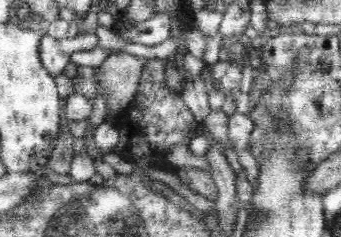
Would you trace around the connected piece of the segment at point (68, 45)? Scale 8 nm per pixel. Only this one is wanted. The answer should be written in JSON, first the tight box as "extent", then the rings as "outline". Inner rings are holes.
{"extent":[38,34,99,77],"outline":[[[45,34],[38,51],[42,64],[53,77],[61,75],[74,52],[91,51],[99,46],[97,38],[95,34],[79,34],[57,39]]]}

